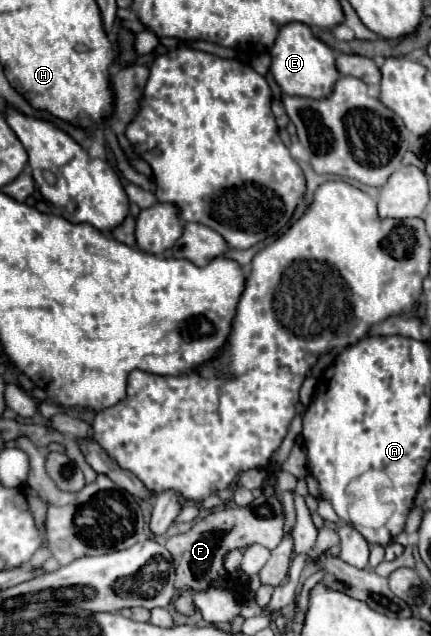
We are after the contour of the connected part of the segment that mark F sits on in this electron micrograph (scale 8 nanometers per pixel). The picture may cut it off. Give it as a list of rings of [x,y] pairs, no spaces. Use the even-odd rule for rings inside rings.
[[[261,496],[247,508],[231,506],[231,508],[217,510],[217,512],[209,514],[207,518],[203,518],[201,522],[197,522],[187,534],[167,538],[165,548],[169,550],[171,558],[177,564],[175,588],[181,592],[181,596],[175,604],[177,610],[181,614],[193,614],[193,600],[189,596],[189,590],[203,592],[203,590],[207,590],[207,584],[213,578],[225,576],[225,570],[223,570],[225,552],[237,550],[237,548],[243,548],[243,546],[255,544],[255,542],[261,542],[263,546],[273,550],[283,540],[283,536],[285,536],[283,504],[277,500],[277,496],[271,496],[271,498]]]

